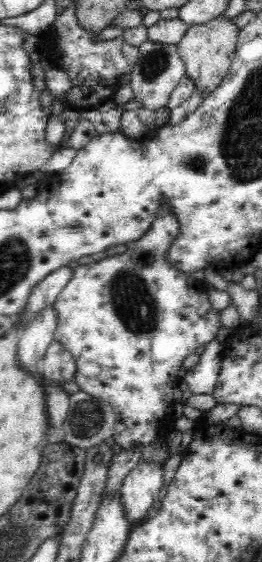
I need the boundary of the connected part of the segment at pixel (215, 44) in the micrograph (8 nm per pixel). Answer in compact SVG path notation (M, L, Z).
M220 16L206 25L191 26L177 44L178 55L186 67L185 74L194 83L194 90L200 90L203 100L220 86L228 74L235 55L238 33L232 21Z

